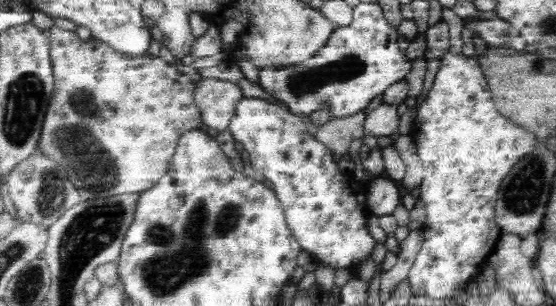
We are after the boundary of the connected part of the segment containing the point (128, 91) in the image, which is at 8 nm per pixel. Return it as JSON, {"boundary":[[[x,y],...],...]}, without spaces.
{"boundary":[[[52,25],[49,28],[50,39],[50,64],[52,64],[53,76],[53,95],[50,98],[44,120],[42,120],[42,128],[40,128],[40,138],[36,144],[36,151],[48,159],[56,161],[58,165],[62,165],[64,170],[68,172],[66,177],[71,184],[77,189],[81,201],[88,201],[95,197],[108,198],[108,196],[117,196],[127,193],[142,193],[150,189],[154,184],[158,183],[170,168],[171,158],[174,156],[175,148],[179,138],[190,129],[199,129],[202,124],[202,115],[199,112],[197,104],[194,100],[194,91],[197,85],[196,76],[194,74],[185,74],[178,71],[174,65],[165,61],[162,57],[155,56],[147,52],[142,56],[126,56],[120,55],[118,51],[114,51],[106,43],[92,38],[92,40],[83,40],[78,37],[78,33],[72,30],[64,30]]]}

